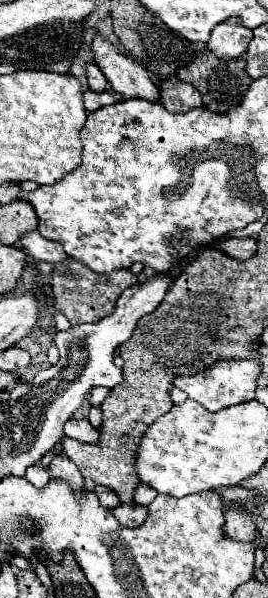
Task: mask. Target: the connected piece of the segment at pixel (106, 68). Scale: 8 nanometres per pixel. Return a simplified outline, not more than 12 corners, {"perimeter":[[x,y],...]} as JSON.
{"perimeter":[[95,30],[91,54],[115,92],[159,100],[147,70]]}

